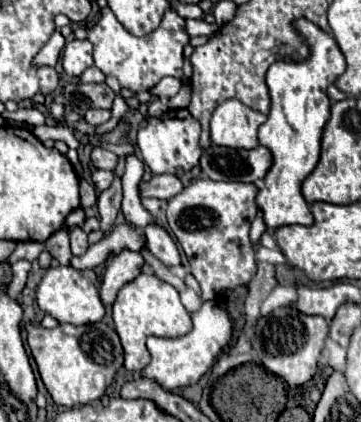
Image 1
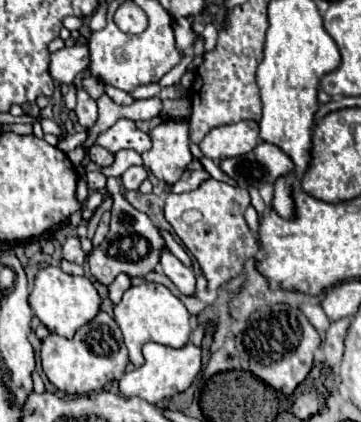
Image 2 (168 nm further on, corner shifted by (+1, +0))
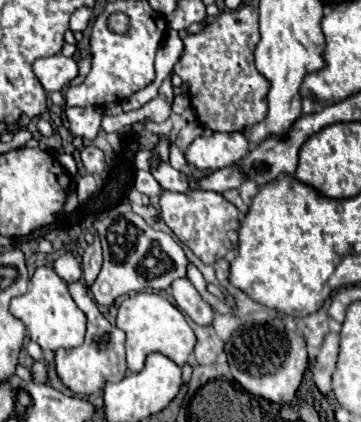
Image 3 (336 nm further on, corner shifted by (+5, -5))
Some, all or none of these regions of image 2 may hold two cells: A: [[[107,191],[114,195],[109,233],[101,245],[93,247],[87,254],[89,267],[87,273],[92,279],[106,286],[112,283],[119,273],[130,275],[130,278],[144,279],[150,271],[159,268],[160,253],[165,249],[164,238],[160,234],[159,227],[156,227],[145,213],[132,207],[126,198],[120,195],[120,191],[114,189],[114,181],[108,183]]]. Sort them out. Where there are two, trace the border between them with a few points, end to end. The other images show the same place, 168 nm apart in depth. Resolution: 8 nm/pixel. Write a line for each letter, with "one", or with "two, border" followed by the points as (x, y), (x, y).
A: one

